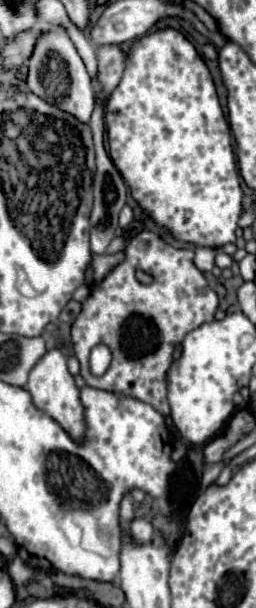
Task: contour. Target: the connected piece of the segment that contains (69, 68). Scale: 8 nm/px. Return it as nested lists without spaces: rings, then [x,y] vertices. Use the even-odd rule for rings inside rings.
[[[54,28],[46,34],[38,36],[38,44],[34,48],[32,58],[28,60],[28,88],[46,100],[52,106],[58,106],[60,110],[72,114],[80,122],[88,124],[92,110],[94,110],[94,90],[90,84],[90,76],[86,72],[86,66],[82,58],[78,56],[74,44],[70,42],[64,28]]]

